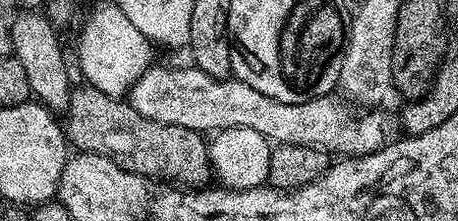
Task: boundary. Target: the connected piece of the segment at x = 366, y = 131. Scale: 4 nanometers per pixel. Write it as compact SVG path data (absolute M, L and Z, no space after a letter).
M153 66L138 78L136 85L130 90L130 103L132 108L146 118L159 124L182 126L191 132L212 134L225 128L249 128L264 136L265 141L277 144L302 144L317 148L340 158L355 158L365 156L383 148L386 143L384 137L384 112L380 110L361 111L356 118L352 118L349 105L339 104L335 95L319 96L306 102L287 104L278 102L274 98L266 98L266 94L258 94L254 86L235 78L227 80L214 80L208 74L202 74L195 66L188 68L159 68Z

